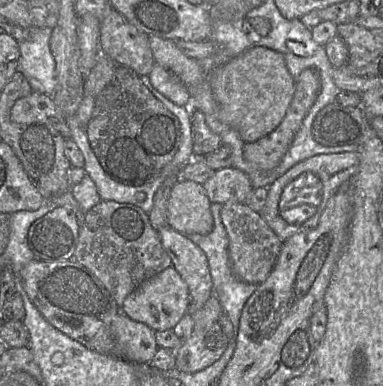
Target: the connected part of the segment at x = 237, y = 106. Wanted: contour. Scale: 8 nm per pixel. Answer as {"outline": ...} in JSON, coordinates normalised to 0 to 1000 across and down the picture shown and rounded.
{"outline":[[[681,119],[650,124],[569,171],[548,189],[543,210],[572,277],[572,311],[614,334],[640,370],[663,368],[710,342],[739,311],[768,246],[770,212],[739,142]]]}

